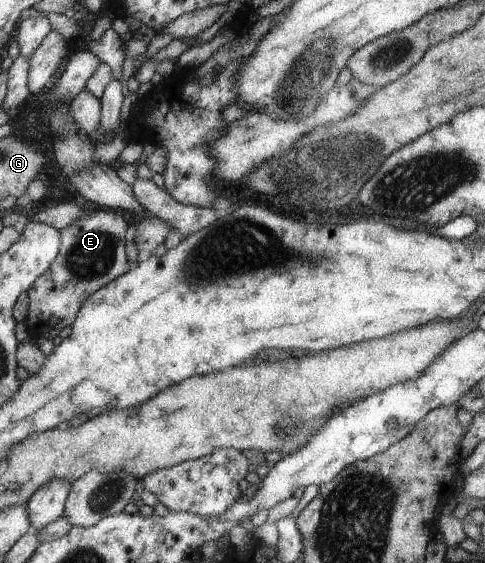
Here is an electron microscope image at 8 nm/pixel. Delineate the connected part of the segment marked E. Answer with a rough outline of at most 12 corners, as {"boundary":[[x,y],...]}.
{"boundary":[[99,209],[60,230],[28,289],[31,340],[54,341],[131,270],[129,219]]}

